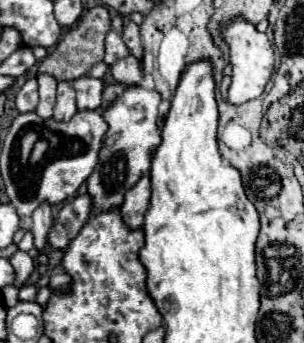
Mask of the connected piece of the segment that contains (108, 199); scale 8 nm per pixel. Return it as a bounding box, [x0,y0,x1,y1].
[87,87,161,211]

